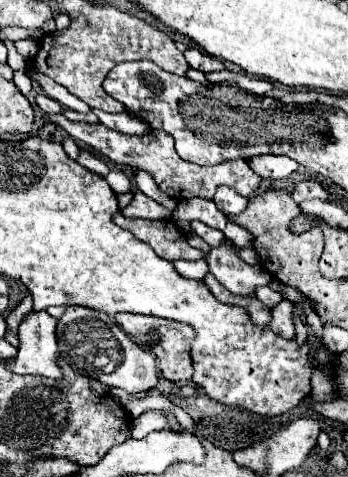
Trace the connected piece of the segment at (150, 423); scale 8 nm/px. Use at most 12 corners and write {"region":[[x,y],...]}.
{"region":[[148,410],[130,422],[132,438],[166,426],[164,414]]}

